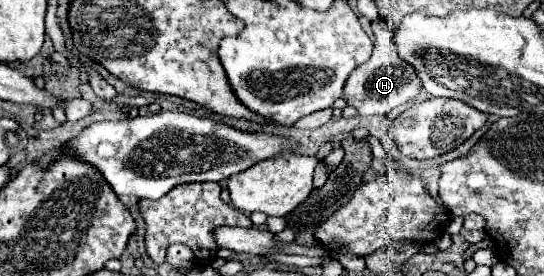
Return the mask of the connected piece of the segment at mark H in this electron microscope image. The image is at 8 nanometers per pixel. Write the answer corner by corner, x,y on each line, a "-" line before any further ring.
384,19
372,21
374,31
374,53
364,67
358,67
358,71
352,71
348,77
348,83
344,85
344,99
346,105
354,107
358,115
376,115
376,113
390,113
392,109
400,107
402,103
408,103
416,99
420,91
420,79
416,79
414,69
404,63
396,55
396,43
392,43
392,31
384,23

